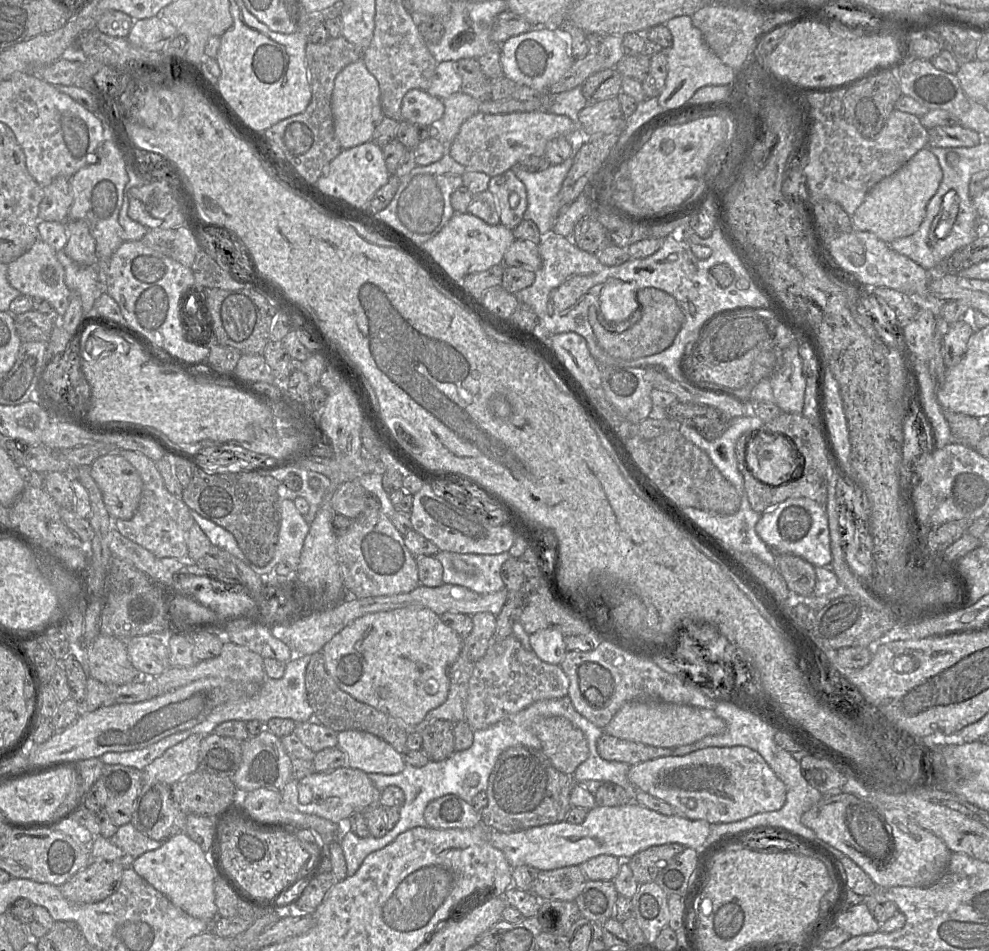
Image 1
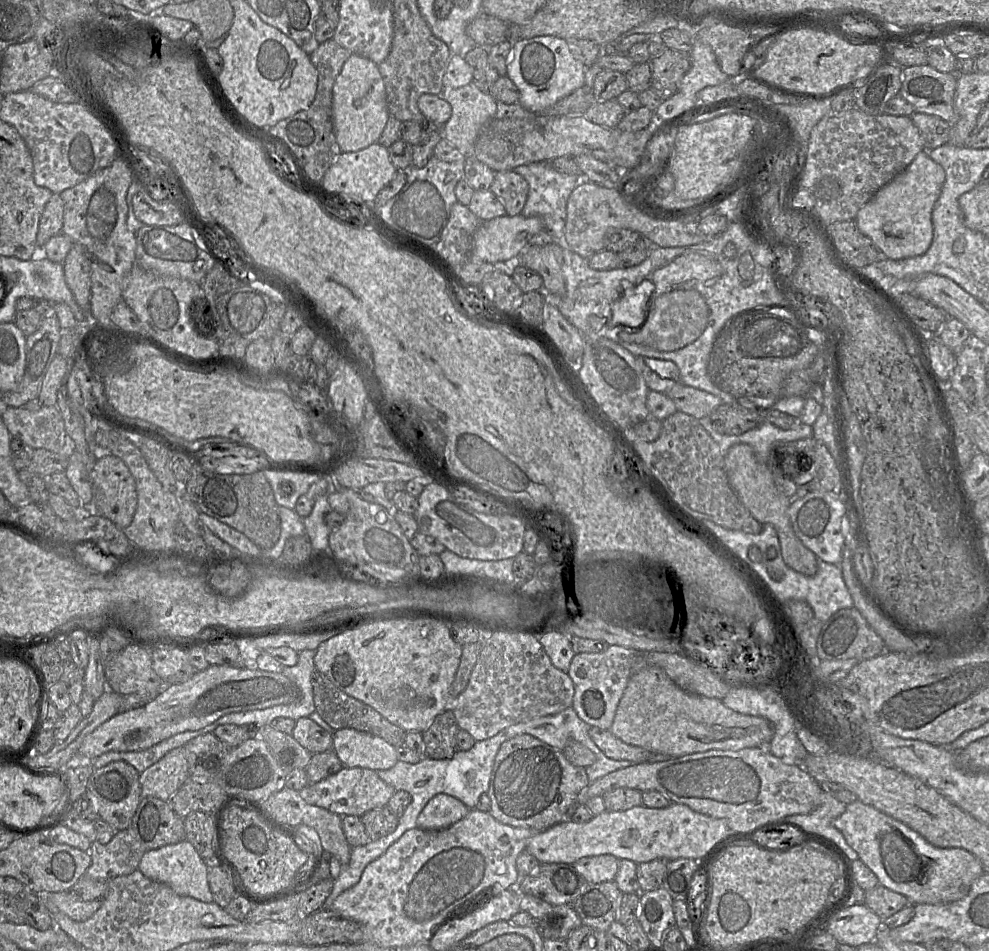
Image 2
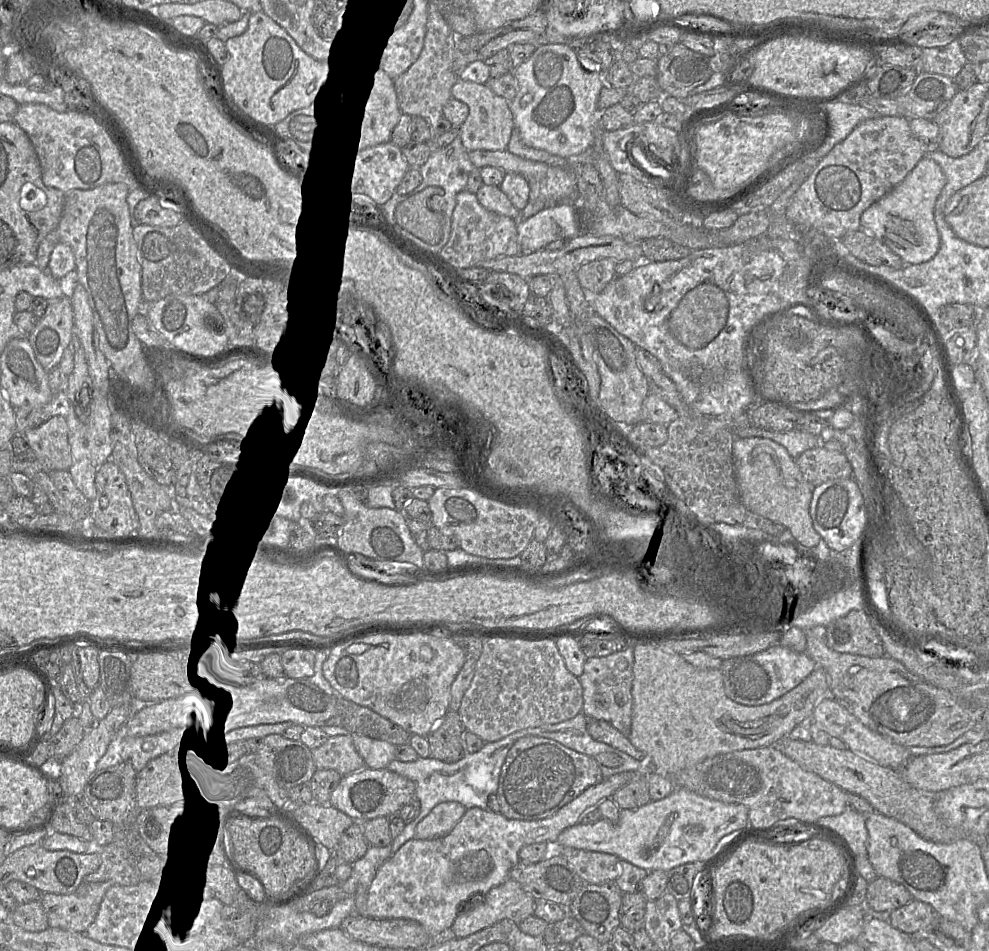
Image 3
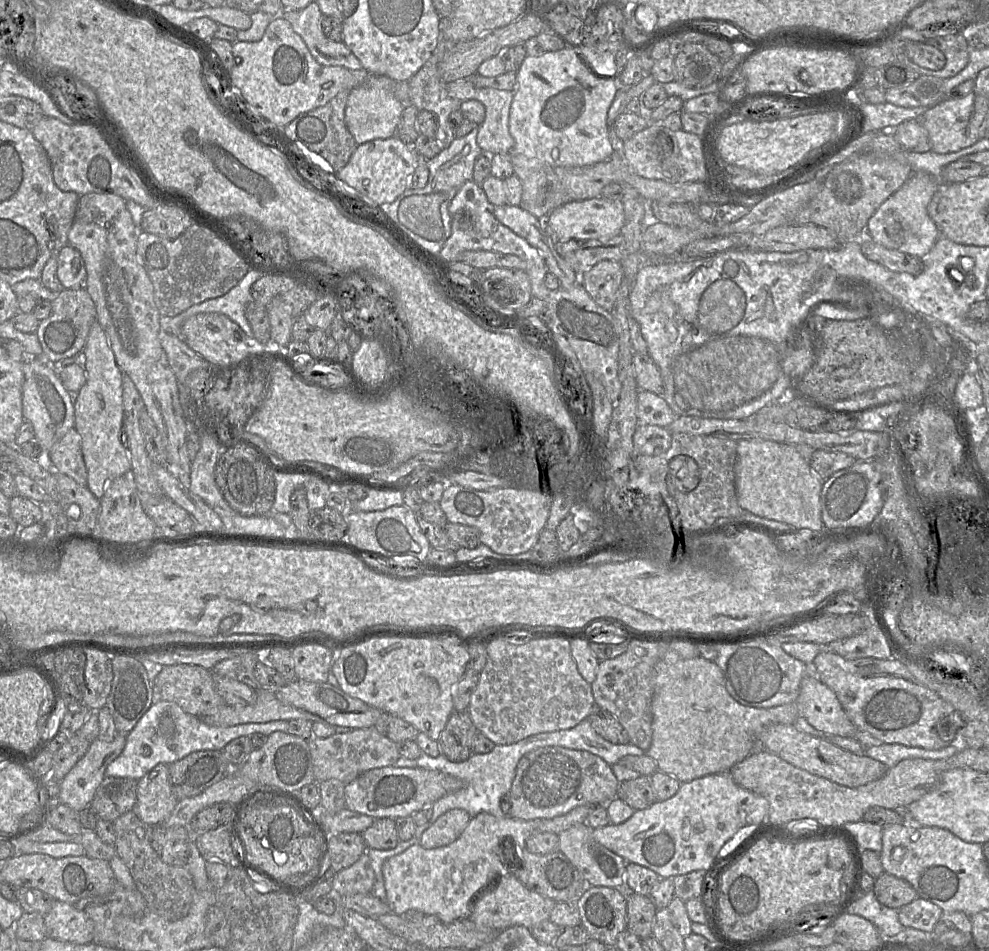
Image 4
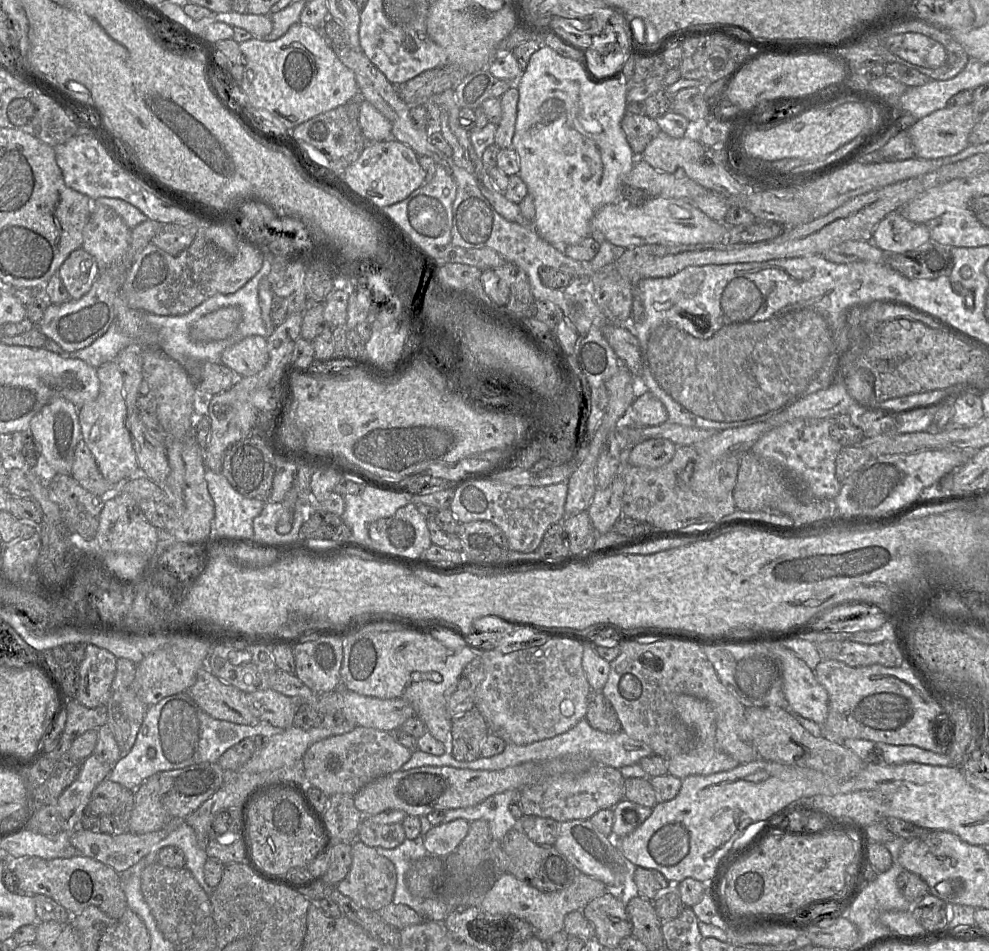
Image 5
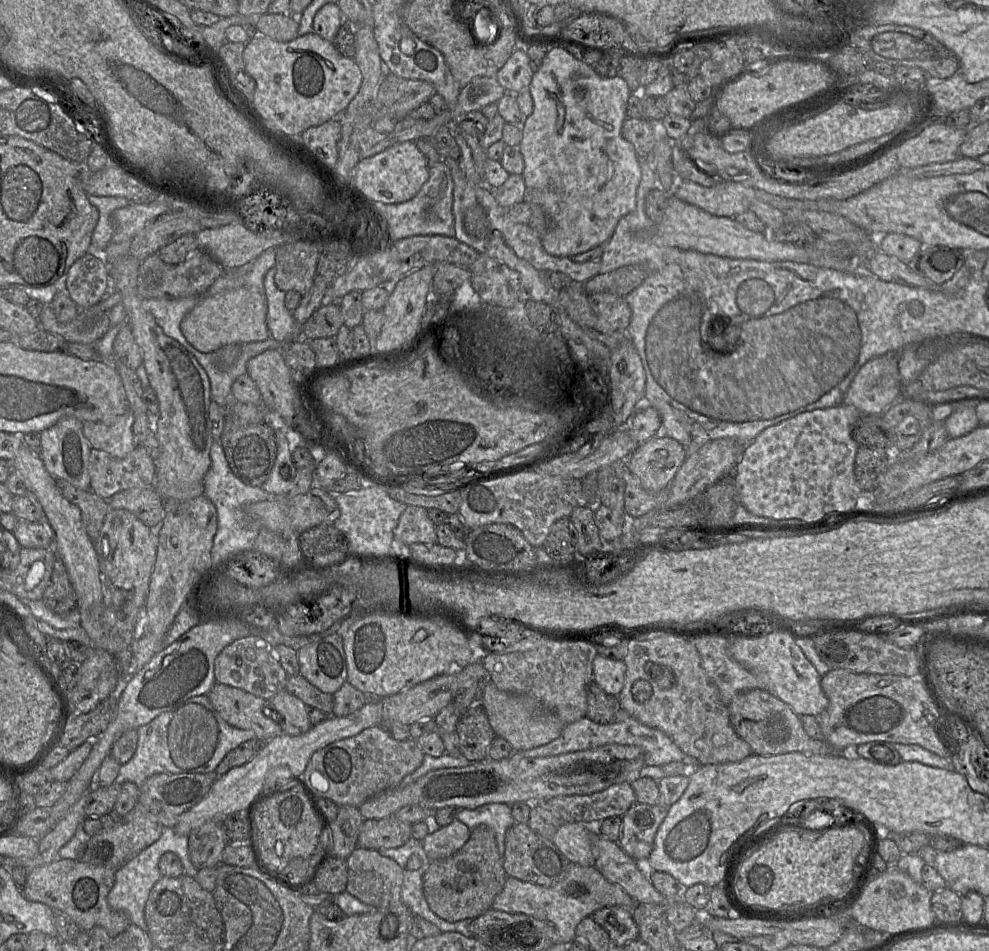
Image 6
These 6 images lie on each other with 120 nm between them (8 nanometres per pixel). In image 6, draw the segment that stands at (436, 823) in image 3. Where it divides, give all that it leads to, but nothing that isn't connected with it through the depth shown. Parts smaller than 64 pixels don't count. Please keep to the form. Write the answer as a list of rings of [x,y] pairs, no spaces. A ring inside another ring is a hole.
[[[454,819],[449,825],[428,834],[422,843],[431,861],[440,860],[456,853],[468,841],[470,835],[471,829]]]

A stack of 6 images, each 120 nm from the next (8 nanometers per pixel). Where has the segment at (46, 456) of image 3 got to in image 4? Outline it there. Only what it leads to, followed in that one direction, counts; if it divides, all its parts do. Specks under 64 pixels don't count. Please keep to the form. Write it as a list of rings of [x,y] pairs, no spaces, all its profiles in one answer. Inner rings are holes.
[[[70,429],[48,451],[55,470],[73,478],[79,485],[87,486],[87,469],[84,463],[81,436]]]

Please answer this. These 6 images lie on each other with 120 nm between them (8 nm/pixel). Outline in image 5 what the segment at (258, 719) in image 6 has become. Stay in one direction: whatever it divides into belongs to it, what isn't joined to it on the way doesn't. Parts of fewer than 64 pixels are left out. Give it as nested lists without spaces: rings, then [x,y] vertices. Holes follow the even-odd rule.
[[[207,668],[197,672],[194,683],[185,692],[214,719],[241,725],[260,722],[246,706],[244,692],[218,679]]]

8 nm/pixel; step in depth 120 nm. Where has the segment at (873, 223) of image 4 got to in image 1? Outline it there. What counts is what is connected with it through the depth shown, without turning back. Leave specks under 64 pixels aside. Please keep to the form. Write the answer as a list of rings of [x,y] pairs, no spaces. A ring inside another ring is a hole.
[[[928,148],[921,149],[900,169],[882,179],[868,192],[851,216],[854,229],[871,232],[887,244],[914,234],[925,218],[927,204],[936,193],[942,176],[937,158]]]

